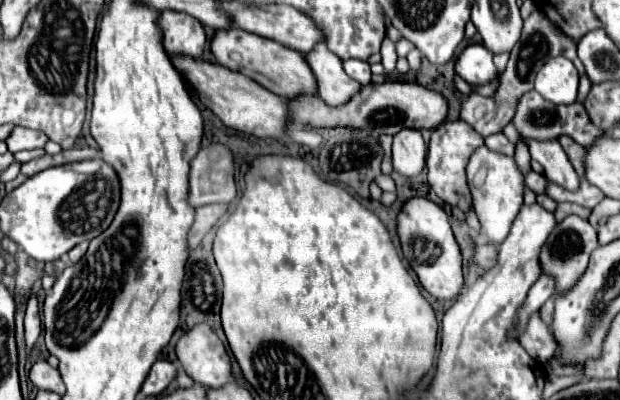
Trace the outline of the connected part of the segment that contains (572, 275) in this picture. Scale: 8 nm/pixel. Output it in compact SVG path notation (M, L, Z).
M569 215L565 217L561 223L557 223L557 227L553 229L553 233L549 235L549 241L545 243L545 247L541 249L541 271L547 275L553 275L557 279L557 291L555 295L541 307L541 319L549 325L551 323L551 315L553 315L553 299L557 297L557 293L563 293L567 289L571 289L581 273L585 271L587 263L589 263L589 255L597 249L597 231L589 225L589 221L577 217L577 215Z

